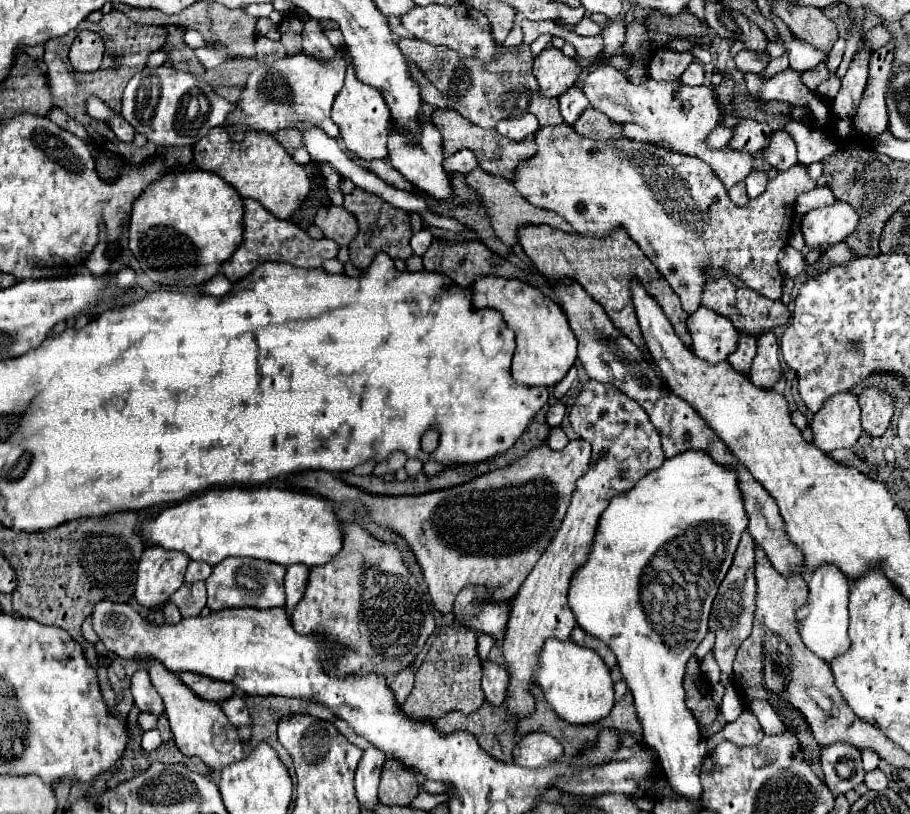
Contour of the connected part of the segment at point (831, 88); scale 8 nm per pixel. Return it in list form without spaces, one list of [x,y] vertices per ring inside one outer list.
[[[833,76],[833,78],[825,80],[821,86],[817,86],[815,92],[817,92],[821,98],[829,98],[829,100],[833,100],[833,98],[837,96],[839,88],[841,88],[841,80],[839,80],[837,76]]]

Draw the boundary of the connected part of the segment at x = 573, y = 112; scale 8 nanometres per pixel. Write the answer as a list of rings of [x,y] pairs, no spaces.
[[[571,86],[567,92],[563,92],[559,96],[559,104],[561,104],[561,116],[567,124],[573,124],[575,118],[579,118],[581,110],[589,106],[587,96],[579,86]]]

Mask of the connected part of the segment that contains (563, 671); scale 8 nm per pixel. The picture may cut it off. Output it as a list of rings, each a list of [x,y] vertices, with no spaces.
[[[547,640],[539,652],[535,682],[551,708],[571,724],[593,724],[603,720],[613,708],[613,682],[605,662],[591,648],[577,646],[571,640]]]

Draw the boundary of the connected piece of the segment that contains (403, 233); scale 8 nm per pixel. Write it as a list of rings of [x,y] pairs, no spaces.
[[[361,188],[353,190],[351,194],[345,194],[343,208],[349,210],[357,218],[357,224],[359,224],[357,236],[349,242],[349,258],[355,268],[359,268],[359,270],[367,268],[377,252],[387,252],[391,258],[401,258],[401,260],[405,260],[413,254],[413,250],[409,246],[411,224],[409,224],[409,214],[405,210],[393,208],[387,202],[383,202],[379,196],[365,192]]]

